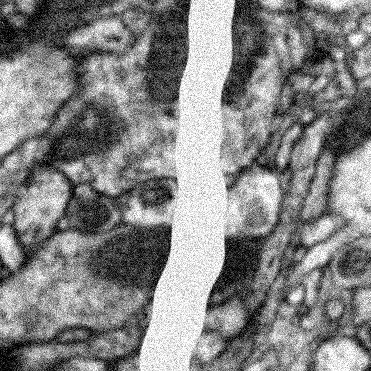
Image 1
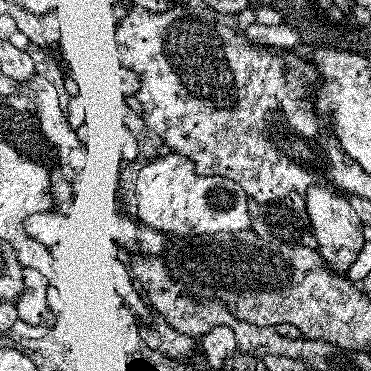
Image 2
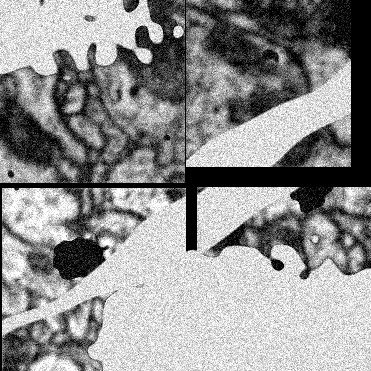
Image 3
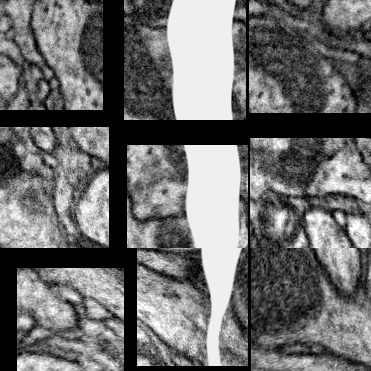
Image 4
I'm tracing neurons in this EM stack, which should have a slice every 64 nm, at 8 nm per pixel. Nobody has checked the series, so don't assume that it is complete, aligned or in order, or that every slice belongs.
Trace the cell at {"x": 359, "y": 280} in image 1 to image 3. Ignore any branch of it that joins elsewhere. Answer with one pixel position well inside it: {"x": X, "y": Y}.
{"x": 37, "y": 269}

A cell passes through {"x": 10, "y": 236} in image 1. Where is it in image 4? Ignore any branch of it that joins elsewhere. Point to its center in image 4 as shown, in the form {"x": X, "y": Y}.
{"x": 359, "y": 232}

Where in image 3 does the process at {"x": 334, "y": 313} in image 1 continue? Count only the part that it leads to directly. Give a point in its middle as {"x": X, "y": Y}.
{"x": 57, "y": 322}

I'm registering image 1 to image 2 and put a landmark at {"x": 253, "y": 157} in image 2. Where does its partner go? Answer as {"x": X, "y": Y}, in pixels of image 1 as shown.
{"x": 126, "y": 158}

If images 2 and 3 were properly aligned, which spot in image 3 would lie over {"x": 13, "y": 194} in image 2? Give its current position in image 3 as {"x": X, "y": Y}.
{"x": 28, "y": 196}

